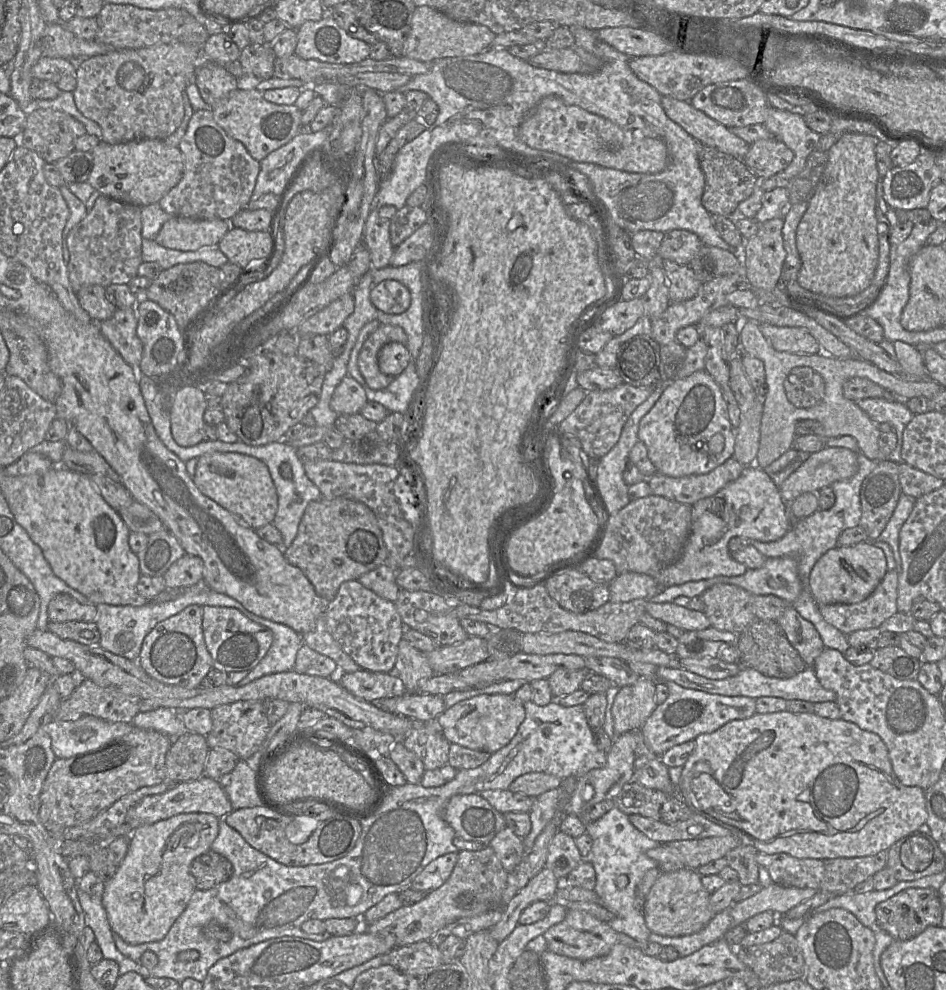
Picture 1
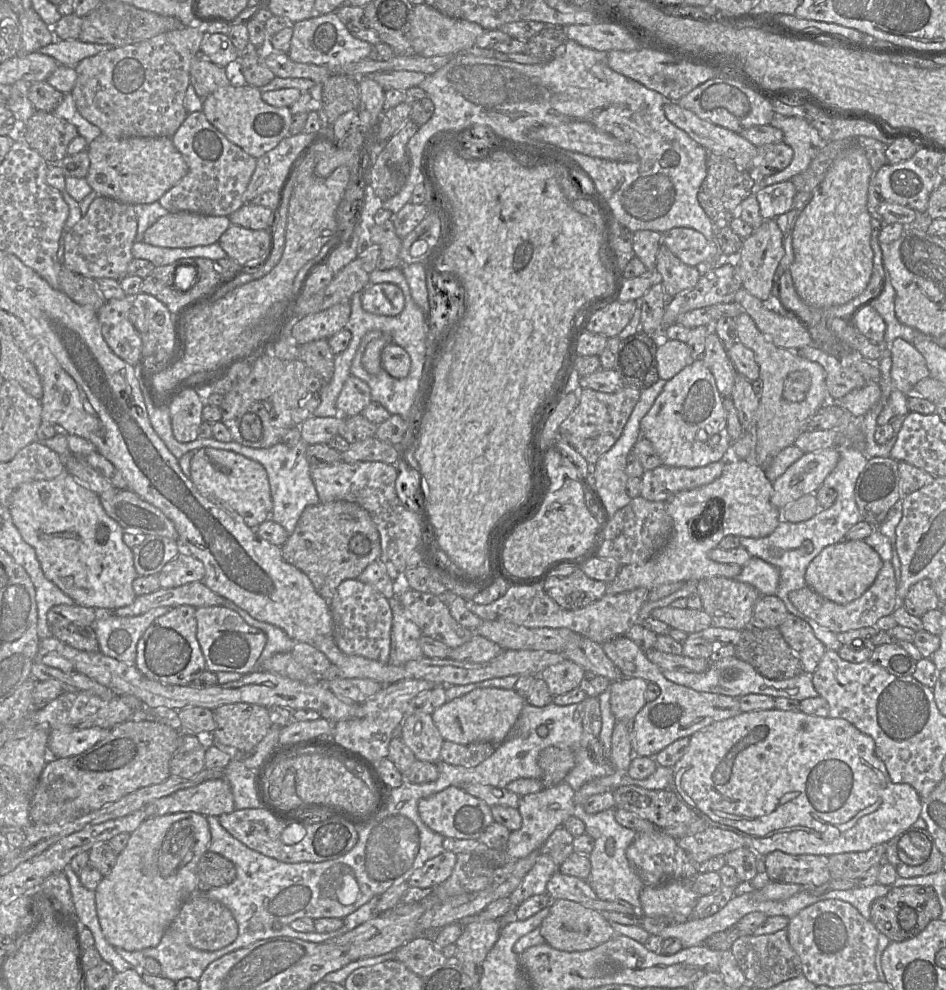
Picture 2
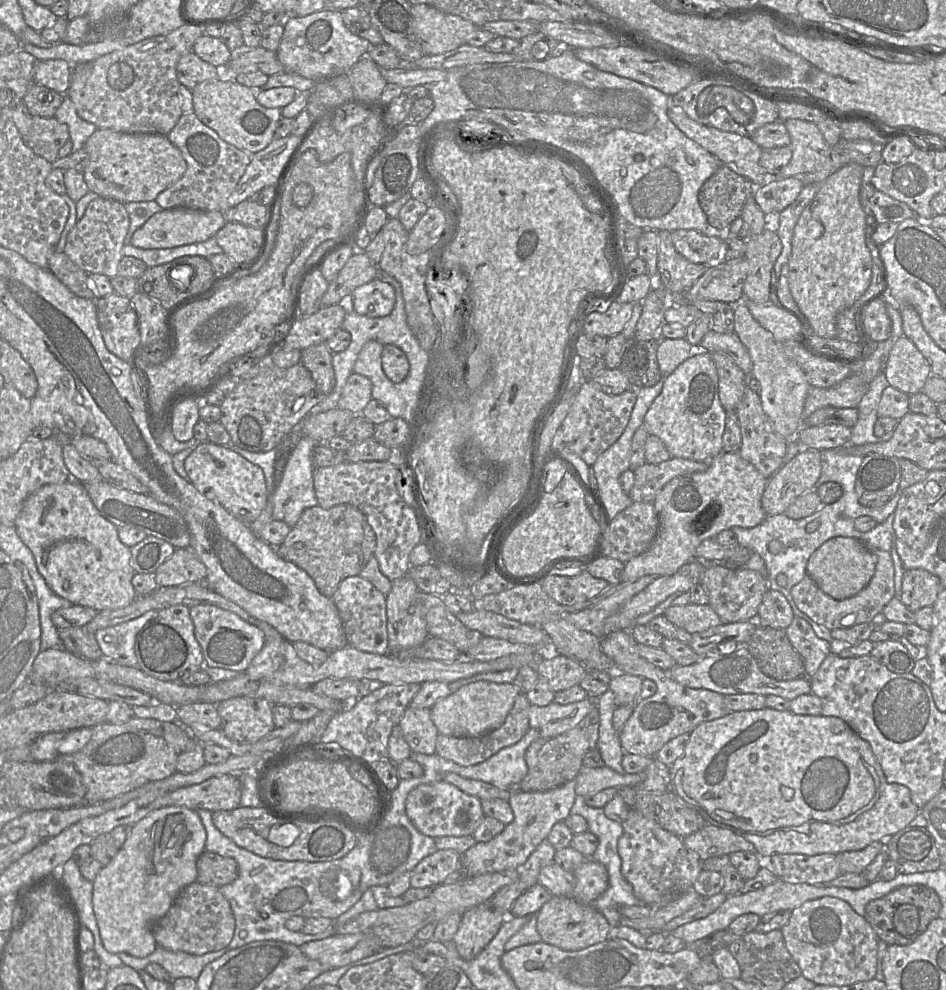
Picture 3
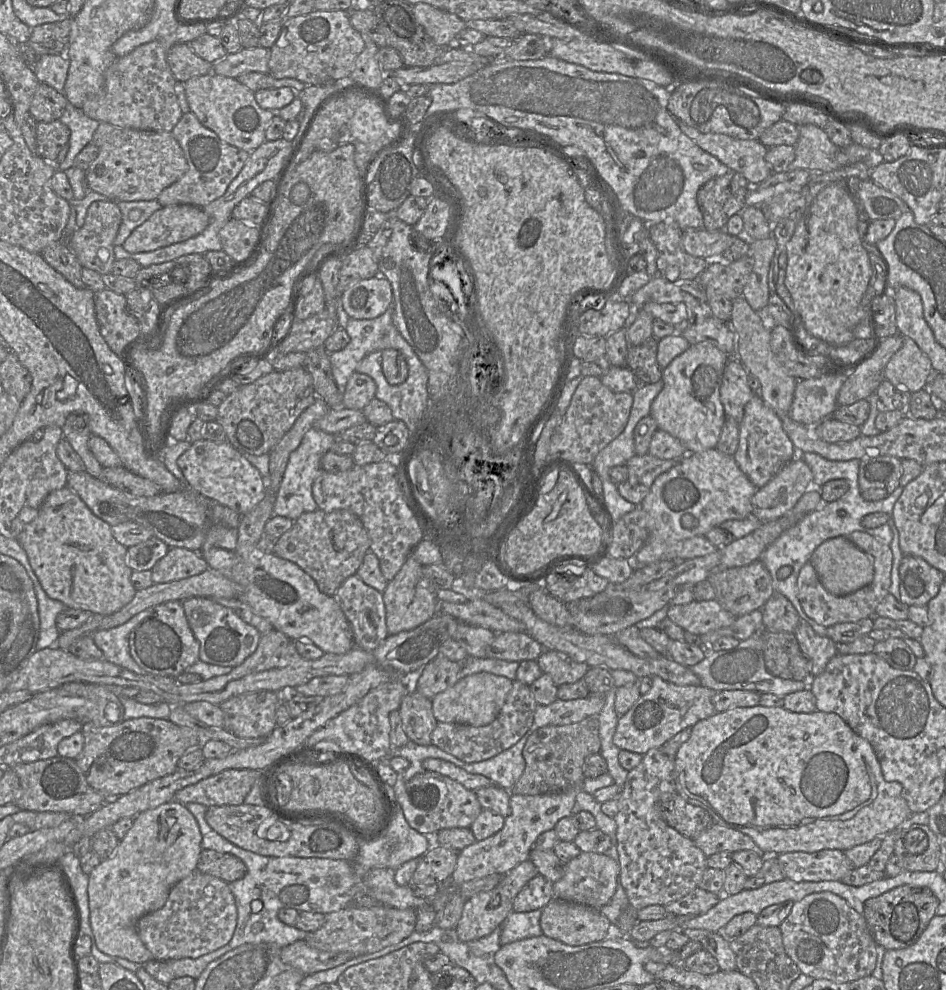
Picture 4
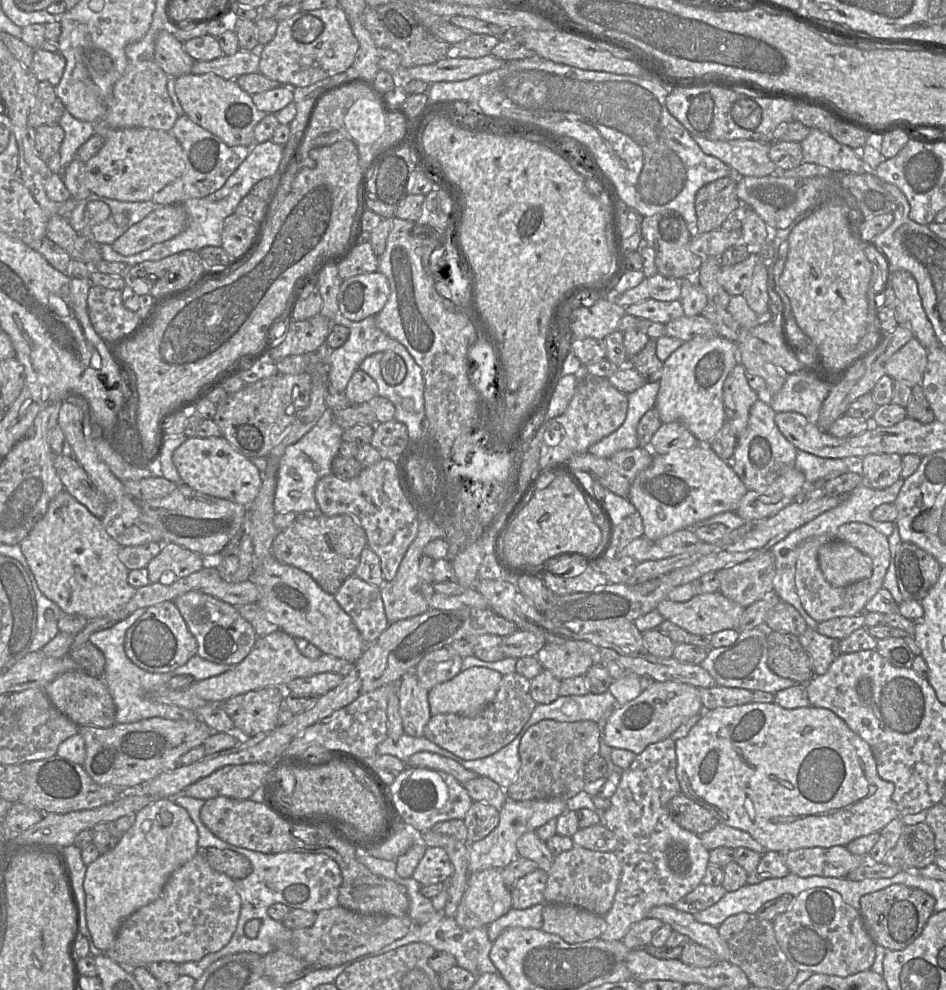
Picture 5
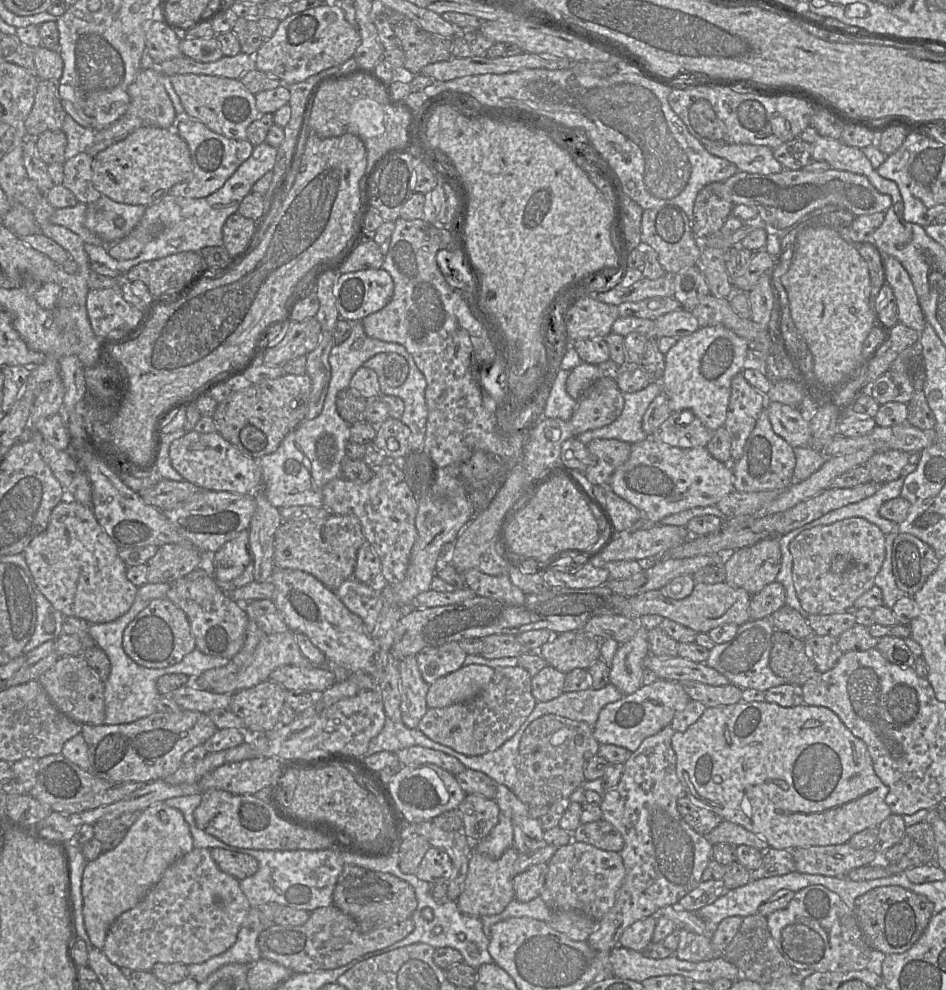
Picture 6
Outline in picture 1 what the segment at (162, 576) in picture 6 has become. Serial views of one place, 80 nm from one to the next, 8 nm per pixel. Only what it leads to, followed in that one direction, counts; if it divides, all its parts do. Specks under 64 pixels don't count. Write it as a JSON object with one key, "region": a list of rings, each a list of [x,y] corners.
{"region":[[[184,554],[167,569],[163,575],[166,589],[187,588],[201,584],[204,563],[198,556]]]}

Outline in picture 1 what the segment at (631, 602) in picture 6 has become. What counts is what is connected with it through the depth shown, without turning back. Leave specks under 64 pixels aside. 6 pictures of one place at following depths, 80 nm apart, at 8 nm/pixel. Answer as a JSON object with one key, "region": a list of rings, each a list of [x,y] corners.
{"region":[[[647,601],[645,609],[652,617],[668,625],[674,625],[685,632],[704,630],[711,626],[703,611],[690,610],[687,607],[675,605],[673,602],[653,603]]]}

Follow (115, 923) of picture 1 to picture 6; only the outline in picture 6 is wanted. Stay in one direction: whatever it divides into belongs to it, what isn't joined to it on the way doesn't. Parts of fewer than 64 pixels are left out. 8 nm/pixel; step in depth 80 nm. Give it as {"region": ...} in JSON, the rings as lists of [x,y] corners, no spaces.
{"region":[[[157,802],[142,811],[119,845],[112,850],[102,852],[95,860],[89,861],[83,873],[82,896],[84,923],[93,946],[102,950],[112,923],[122,913],[134,908],[160,881],[165,870],[193,848],[190,828],[181,811],[164,802]]]}

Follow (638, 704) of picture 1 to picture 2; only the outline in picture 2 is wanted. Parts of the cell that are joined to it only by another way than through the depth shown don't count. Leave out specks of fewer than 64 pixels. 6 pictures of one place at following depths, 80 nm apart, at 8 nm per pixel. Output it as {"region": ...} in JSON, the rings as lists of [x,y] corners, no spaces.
{"region":[[[622,677],[610,684],[610,706],[617,721],[633,721],[646,704],[647,681],[642,678]]]}

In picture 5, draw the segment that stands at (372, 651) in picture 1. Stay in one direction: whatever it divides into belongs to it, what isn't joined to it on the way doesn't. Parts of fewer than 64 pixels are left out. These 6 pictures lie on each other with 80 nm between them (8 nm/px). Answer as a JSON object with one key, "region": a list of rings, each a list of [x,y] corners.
{"region":[[[353,574],[333,596],[352,618],[366,645],[374,643],[388,627],[379,587]]]}

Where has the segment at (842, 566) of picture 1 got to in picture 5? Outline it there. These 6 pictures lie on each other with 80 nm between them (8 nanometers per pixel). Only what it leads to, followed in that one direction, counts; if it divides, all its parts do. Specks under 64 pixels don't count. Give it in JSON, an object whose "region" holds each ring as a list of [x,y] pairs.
{"region":[[[832,540],[820,547],[818,562],[824,578],[834,587],[844,587],[872,574],[872,561],[855,547]]]}

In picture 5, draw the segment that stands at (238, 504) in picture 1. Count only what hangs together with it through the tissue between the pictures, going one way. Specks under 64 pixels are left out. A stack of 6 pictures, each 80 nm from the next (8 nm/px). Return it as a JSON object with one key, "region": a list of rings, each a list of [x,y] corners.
{"region":[[[222,436],[189,437],[174,451],[172,461],[185,485],[246,507],[255,500],[263,482],[258,468]]]}

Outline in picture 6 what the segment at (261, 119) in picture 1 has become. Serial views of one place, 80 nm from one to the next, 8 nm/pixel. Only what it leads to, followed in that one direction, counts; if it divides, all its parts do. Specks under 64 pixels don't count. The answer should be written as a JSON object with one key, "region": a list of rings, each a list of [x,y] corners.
{"region":[[[177,74],[169,77],[185,114],[227,138],[246,140],[248,126],[262,115],[256,108],[254,95],[239,79],[196,74]]]}

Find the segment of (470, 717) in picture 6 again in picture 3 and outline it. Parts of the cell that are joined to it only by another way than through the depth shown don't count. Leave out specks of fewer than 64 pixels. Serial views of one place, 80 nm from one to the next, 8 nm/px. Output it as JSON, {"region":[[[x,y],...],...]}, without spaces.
{"region":[[[520,693],[504,723],[497,728],[480,737],[452,737],[439,734],[436,739],[436,753],[444,759],[450,760],[461,766],[472,766],[479,764],[501,749],[517,743],[529,730],[529,709],[531,703],[525,693]]]}

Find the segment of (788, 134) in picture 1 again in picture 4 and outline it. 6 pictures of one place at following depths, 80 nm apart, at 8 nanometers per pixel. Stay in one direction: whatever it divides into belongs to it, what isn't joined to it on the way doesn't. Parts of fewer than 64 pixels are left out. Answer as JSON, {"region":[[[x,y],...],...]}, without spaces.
{"region":[[[797,125],[799,138],[794,145],[795,158],[788,171],[806,169],[813,173],[828,172],[848,165],[842,149],[837,147],[826,132],[814,125]]]}

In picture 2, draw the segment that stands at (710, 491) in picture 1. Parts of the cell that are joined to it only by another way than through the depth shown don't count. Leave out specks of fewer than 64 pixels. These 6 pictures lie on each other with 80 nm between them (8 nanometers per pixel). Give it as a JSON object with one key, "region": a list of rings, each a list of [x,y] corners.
{"region":[[[725,461],[710,463],[698,468],[661,465],[645,470],[640,496],[650,501],[668,501],[675,494],[710,484],[722,474]]]}

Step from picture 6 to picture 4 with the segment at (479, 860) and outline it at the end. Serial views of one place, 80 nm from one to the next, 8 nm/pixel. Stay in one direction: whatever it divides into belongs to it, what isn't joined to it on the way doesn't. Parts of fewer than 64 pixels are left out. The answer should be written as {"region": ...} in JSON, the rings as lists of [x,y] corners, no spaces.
{"region":[[[495,890],[479,892],[467,899],[461,918],[455,928],[462,942],[483,938],[492,933],[511,913],[513,900],[491,907],[491,901],[497,895]]]}

